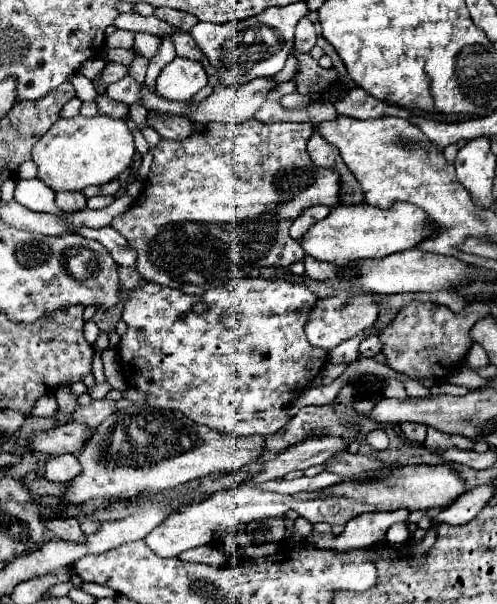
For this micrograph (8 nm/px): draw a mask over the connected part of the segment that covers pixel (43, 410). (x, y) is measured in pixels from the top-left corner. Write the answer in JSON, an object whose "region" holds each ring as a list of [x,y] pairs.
{"region":[[[46,394],[46,396],[42,396],[42,398],[34,404],[32,416],[46,416],[46,418],[50,418],[50,416],[56,412],[56,408],[58,408],[58,404],[56,404],[54,394]]]}

